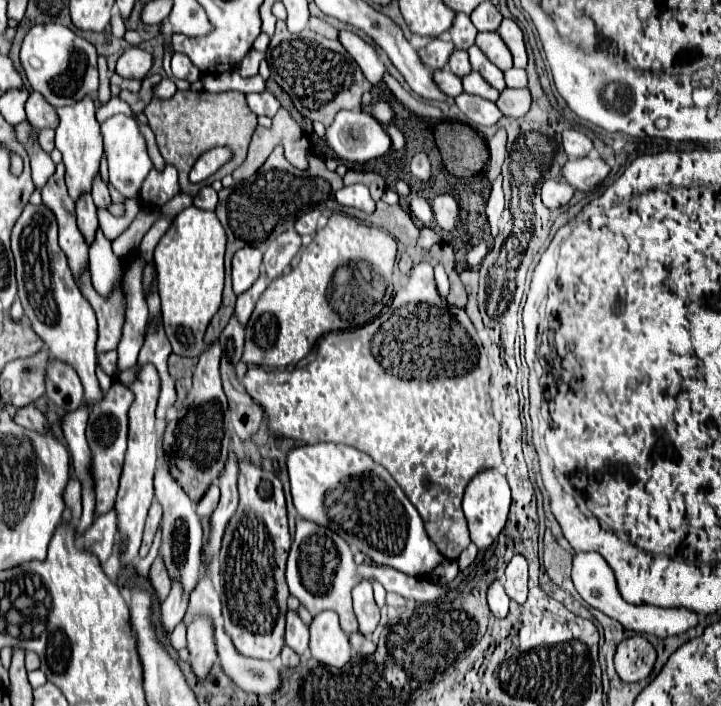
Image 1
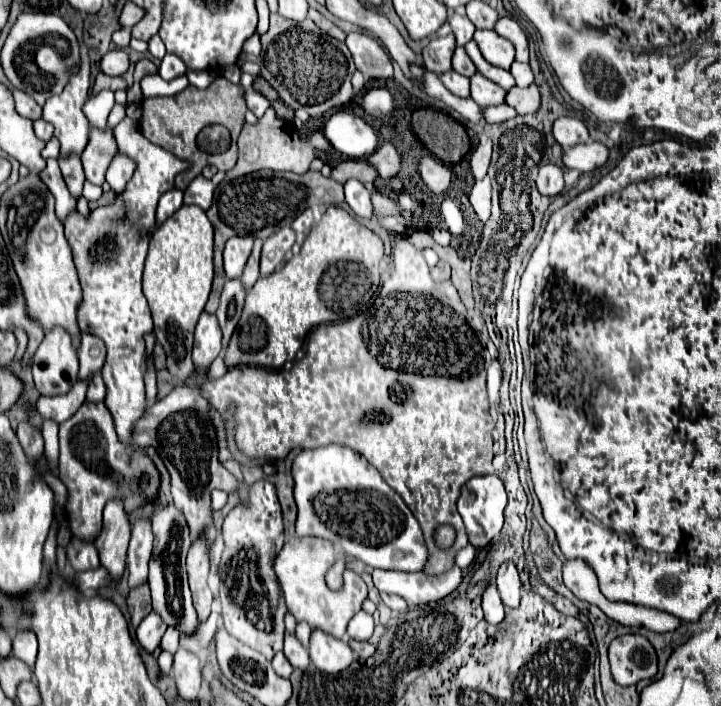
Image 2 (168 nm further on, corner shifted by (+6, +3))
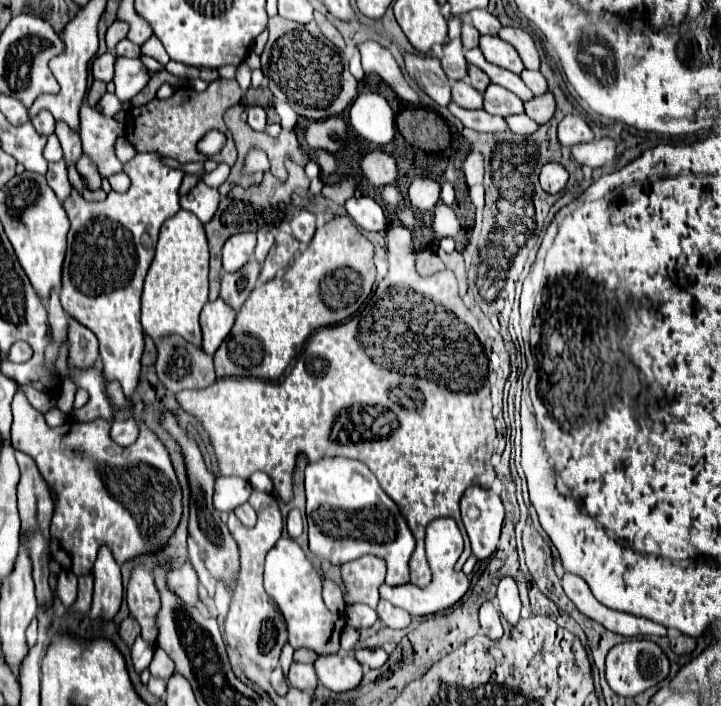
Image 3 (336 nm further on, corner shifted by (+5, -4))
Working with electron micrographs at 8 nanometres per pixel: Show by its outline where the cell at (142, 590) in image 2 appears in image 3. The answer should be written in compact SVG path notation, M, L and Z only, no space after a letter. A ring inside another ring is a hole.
M125 619L125 621L119 625L119 635L121 635L121 639L127 643L127 647L131 647L133 641L139 637L139 625L135 625L133 619Z

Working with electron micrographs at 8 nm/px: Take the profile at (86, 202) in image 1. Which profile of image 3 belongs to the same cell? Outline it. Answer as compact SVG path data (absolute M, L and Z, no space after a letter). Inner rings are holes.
M57 121L55 123L55 135L57 135L57 139L59 139L61 147L63 147L67 165L77 163L77 159L81 157L81 139L79 139L79 133L73 131L67 123Z

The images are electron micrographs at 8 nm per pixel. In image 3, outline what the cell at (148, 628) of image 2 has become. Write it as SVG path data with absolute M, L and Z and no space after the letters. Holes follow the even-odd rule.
M137 639L131 647L131 661L133 661L133 667L137 673L141 673L143 669L149 667L153 659L153 651L151 647L147 647L147 643L143 643L143 639Z

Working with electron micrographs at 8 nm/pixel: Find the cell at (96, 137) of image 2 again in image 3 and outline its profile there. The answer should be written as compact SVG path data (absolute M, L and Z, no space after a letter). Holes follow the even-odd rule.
M81 105L79 119L79 137L83 141L83 151L95 161L101 177L121 173L123 165L113 153L113 143L119 135L123 135L123 125L115 123L111 117L99 113L89 105Z

